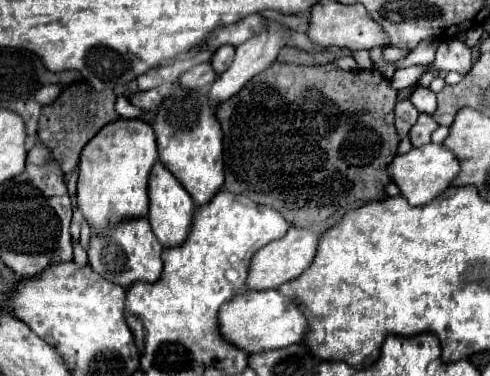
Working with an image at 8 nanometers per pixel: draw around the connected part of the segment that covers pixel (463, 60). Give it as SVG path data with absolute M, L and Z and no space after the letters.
M458 38L444 40L444 42L440 42L440 46L436 50L436 60L430 66L444 70L444 72L456 70L460 74L468 74L472 70L472 54L464 46L464 42L460 42Z

